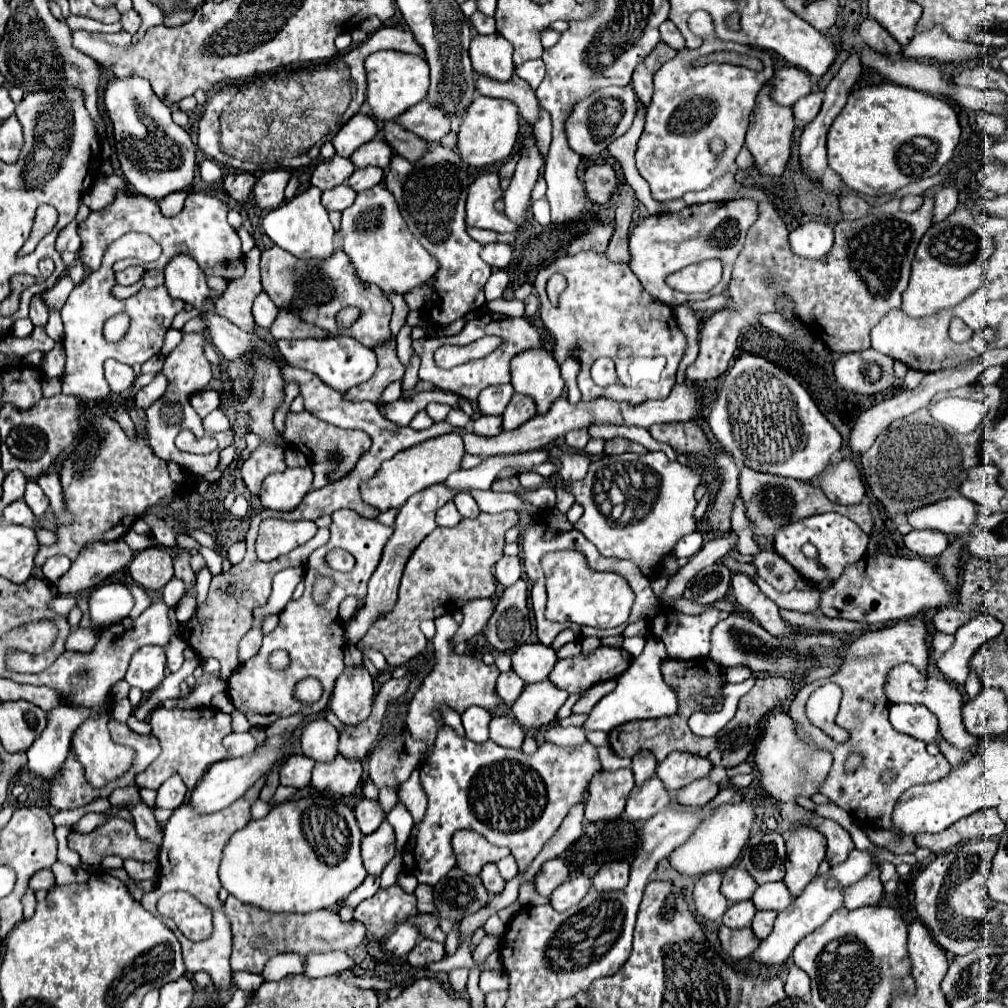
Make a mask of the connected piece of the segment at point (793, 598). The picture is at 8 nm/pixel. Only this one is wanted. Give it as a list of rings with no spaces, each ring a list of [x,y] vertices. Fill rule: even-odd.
[[[753,578],[759,588],[779,606],[779,608],[789,608],[789,610],[801,610],[801,612],[815,612],[815,594],[817,590],[807,590],[807,592],[799,592],[799,590],[791,590],[791,592],[777,592],[775,588],[771,588],[767,582]]]

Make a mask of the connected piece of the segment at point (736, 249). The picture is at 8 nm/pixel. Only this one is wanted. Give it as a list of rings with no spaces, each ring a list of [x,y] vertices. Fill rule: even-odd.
[[[739,198],[739,200],[729,200],[729,202],[709,202],[709,204],[697,204],[697,206],[687,206],[681,212],[673,214],[657,214],[645,218],[629,236],[629,250],[631,250],[631,270],[643,284],[643,288],[661,302],[669,302],[671,306],[679,306],[687,300],[705,300],[713,294],[721,294],[729,280],[731,280],[731,270],[735,264],[735,258],[739,256],[745,234],[749,226],[759,218],[757,212],[757,202],[751,198]],[[707,258],[719,258],[723,262],[723,278],[721,282],[705,294],[677,294],[677,290],[669,288],[665,278],[689,264],[703,262]]]

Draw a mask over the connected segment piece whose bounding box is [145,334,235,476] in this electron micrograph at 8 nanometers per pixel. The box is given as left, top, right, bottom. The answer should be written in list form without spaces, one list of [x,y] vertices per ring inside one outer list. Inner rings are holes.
[[[183,334],[181,344],[165,358],[161,374],[167,378],[169,386],[167,386],[165,394],[147,408],[147,424],[145,424],[147,440],[149,440],[149,446],[155,452],[155,456],[159,456],[163,460],[173,460],[173,462],[181,464],[187,472],[191,472],[195,476],[207,476],[211,470],[215,470],[219,466],[219,452],[235,442],[235,432],[233,430],[225,430],[225,432],[213,434],[213,438],[219,442],[219,450],[215,450],[208,456],[181,452],[175,446],[177,434],[181,430],[185,430],[185,428],[191,428],[195,434],[203,434],[201,418],[195,414],[195,410],[189,404],[191,394],[203,390],[209,384],[209,380],[211,380],[211,366],[209,366],[209,360],[203,354],[203,344],[205,344],[205,336],[203,334]]]

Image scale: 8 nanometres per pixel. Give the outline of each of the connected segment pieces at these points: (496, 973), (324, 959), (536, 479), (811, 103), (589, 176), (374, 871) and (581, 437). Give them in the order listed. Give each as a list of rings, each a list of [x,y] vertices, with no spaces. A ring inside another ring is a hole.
[[[489,970],[489,972],[483,972],[481,974],[481,980],[479,980],[479,988],[485,994],[495,992],[495,990],[507,990],[509,988],[507,972],[505,970]]]
[[[343,952],[335,954],[309,954],[305,958],[305,976],[327,976],[349,966],[349,956]]]
[[[663,452],[639,454],[639,456],[633,456],[631,462],[629,462],[629,454],[611,456],[611,458],[601,456],[601,458],[591,462],[587,476],[583,480],[579,480],[579,482],[567,482],[565,484],[561,478],[545,478],[545,476],[535,472],[523,472],[519,476],[519,480],[521,480],[521,486],[527,488],[527,490],[543,486],[547,482],[551,482],[553,486],[565,486],[575,496],[575,502],[581,504],[583,510],[585,510],[581,520],[575,524],[575,528],[589,542],[593,542],[601,554],[605,554],[607,558],[633,562],[637,568],[641,568],[643,576],[651,576],[651,574],[659,572],[663,556],[671,554],[675,544],[683,536],[697,530],[697,522],[695,522],[695,516],[693,516],[697,500],[693,498],[693,492],[699,486],[701,476],[689,466],[681,466],[679,462],[669,462]],[[625,472],[631,474],[631,476],[633,476],[633,472],[641,474],[643,476],[643,488],[649,490],[649,496],[657,496],[657,498],[655,498],[655,510],[651,510],[651,514],[643,516],[637,522],[617,526],[611,518],[607,518],[607,516],[603,516],[599,512],[599,506],[595,504],[595,496],[593,496],[591,486],[595,486],[599,480],[607,480],[607,478],[613,480],[615,474],[625,474]]]
[[[819,90],[811,92],[807,98],[797,100],[793,104],[793,114],[795,114],[797,126],[807,126],[809,122],[813,122],[815,116],[819,114],[819,110],[821,110],[821,102],[823,102],[823,98],[821,98]]]
[[[593,164],[585,172],[587,198],[605,206],[617,190],[617,172],[611,164]]]
[[[383,822],[361,842],[361,858],[369,876],[379,876],[395,856],[395,834],[389,822]]]
[[[579,428],[579,430],[573,430],[573,432],[569,432],[569,434],[565,436],[565,442],[567,442],[567,446],[569,446],[569,448],[583,452],[585,444],[589,442],[589,434],[587,434],[587,428]]]

